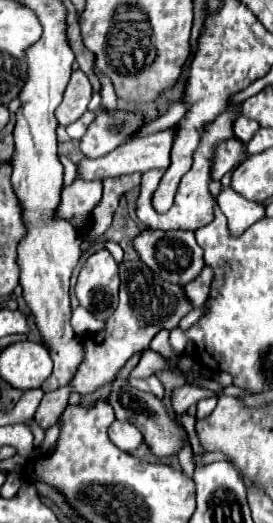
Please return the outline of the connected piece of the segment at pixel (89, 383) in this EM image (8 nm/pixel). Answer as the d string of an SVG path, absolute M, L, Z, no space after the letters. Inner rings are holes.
M122 260L118 264L120 270L120 296L122 296L122 312L114 312L106 320L106 330L84 336L84 364L80 366L80 372L73 378L72 383L64 388L58 388L52 392L46 392L42 402L34 414L34 420L44 430L50 428L60 420L60 415L68 406L68 398L73 392L80 395L92 394L104 384L112 382L118 374L118 370L128 362L128 358L136 352L142 352L140 346L144 342L144 350L150 346L150 340L160 330L172 330L178 326L178 322L192 310L190 300L184 294L184 288L180 284L172 284L168 280L160 280L156 272L152 272L146 264L138 260ZM138 342L138 348L134 346ZM112 374L112 376L110 376ZM108 376L108 380L104 380Z

